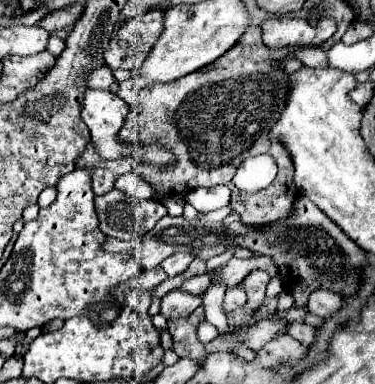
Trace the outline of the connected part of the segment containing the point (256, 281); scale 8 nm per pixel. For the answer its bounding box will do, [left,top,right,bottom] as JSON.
[242,269,270,315]

